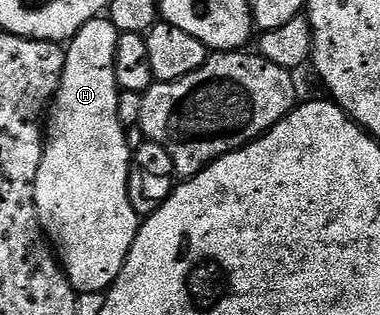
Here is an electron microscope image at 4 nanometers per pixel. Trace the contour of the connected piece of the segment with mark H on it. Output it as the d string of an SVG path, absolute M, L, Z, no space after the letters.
M98 16L83 24L77 35L69 39L63 76L51 103L41 163L35 176L37 218L41 221L41 229L51 243L71 288L78 295L104 294L112 286L119 272L123 272L123 264L131 252L131 244L139 229L139 215L128 194L131 146L129 148L129 142L125 139L126 127L119 120L121 90L115 76L118 33L108 17Z

